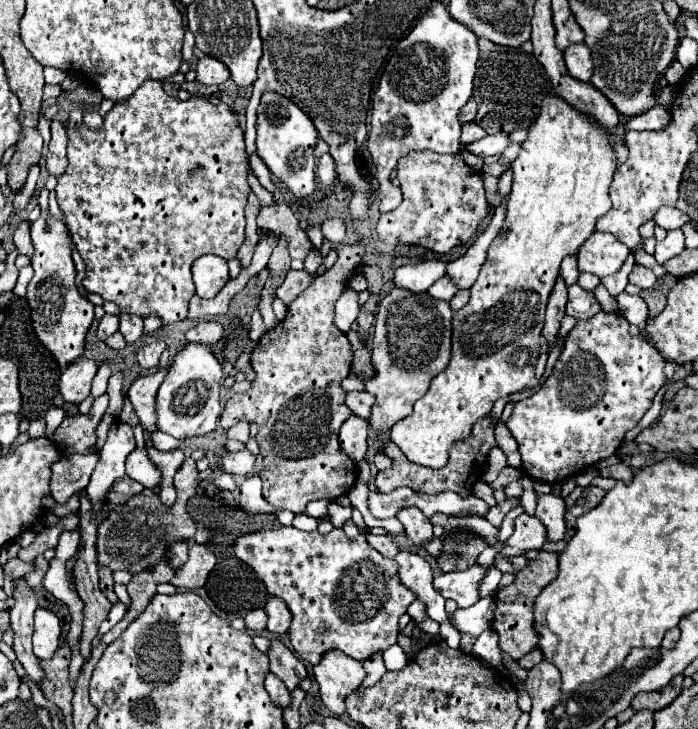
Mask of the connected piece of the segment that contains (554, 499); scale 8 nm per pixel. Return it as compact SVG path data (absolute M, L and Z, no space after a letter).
M537 495L537 507L535 517L541 519L541 523L547 525L547 529L553 533L553 541L559 541L565 537L565 501L559 495Z

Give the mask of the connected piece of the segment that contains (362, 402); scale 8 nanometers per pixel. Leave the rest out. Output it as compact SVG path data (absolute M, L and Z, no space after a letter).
M349 391L349 393L347 393L347 399L345 399L347 407L349 407L355 415L359 415L359 417L363 417L363 419L369 417L369 411L371 411L373 401L375 401L375 397L373 397L371 393L367 393L367 391Z

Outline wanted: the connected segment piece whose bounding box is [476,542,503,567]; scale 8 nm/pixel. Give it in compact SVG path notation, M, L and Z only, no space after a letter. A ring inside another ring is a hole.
M497 543L494 547L488 547L483 551L479 557L477 558L476 563L483 566L483 567L489 567L493 565L494 558L497 553L503 548L503 543Z

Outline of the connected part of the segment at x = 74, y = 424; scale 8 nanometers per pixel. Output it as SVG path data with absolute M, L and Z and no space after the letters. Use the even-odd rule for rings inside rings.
M103 393L95 399L89 415L65 417L65 421L55 429L53 441L65 453L93 453L95 451L95 427L101 421L109 403L109 395Z

